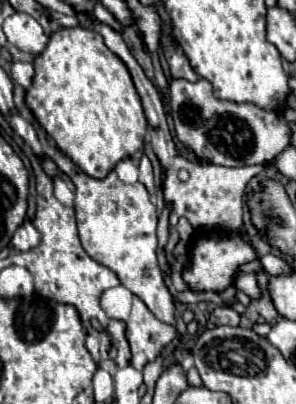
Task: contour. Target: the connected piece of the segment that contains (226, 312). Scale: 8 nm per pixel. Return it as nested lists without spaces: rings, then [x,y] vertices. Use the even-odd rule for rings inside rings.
[[[217,306],[217,308],[211,312],[209,320],[211,320],[215,326],[219,326],[219,324],[239,326],[239,314],[237,314],[233,308],[229,308],[229,306]]]

